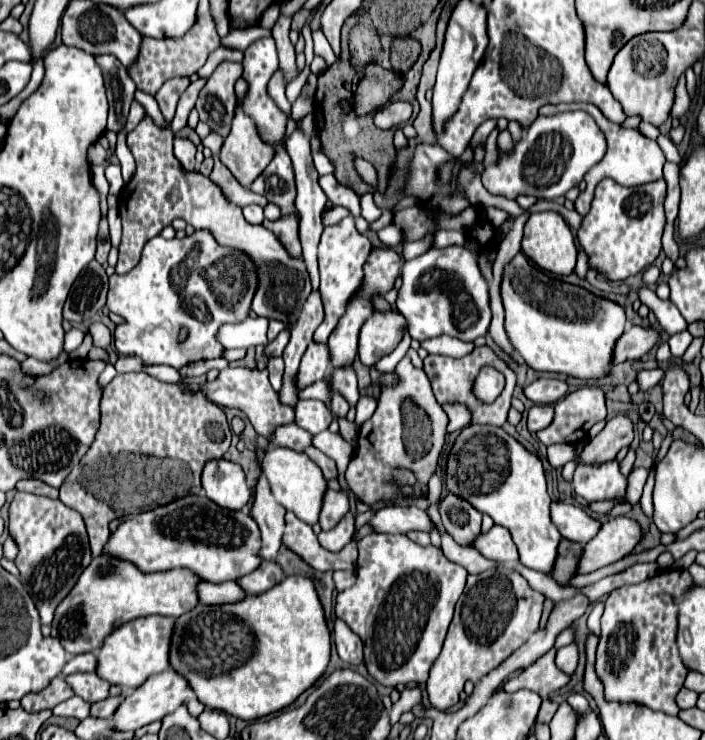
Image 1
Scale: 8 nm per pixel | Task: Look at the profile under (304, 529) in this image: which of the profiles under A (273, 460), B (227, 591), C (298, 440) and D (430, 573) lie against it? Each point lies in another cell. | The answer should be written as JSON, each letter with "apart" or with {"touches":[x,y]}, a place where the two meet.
{"A":{"touches":[298,518]},"B":"apart","C":"apart","D":{"touches":[357,555]}}

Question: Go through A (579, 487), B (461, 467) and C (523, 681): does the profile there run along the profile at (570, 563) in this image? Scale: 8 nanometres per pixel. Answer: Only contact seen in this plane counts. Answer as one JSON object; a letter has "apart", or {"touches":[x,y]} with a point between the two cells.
{"A":"apart","B":{"touches":[556,556]},"C":"apart"}

